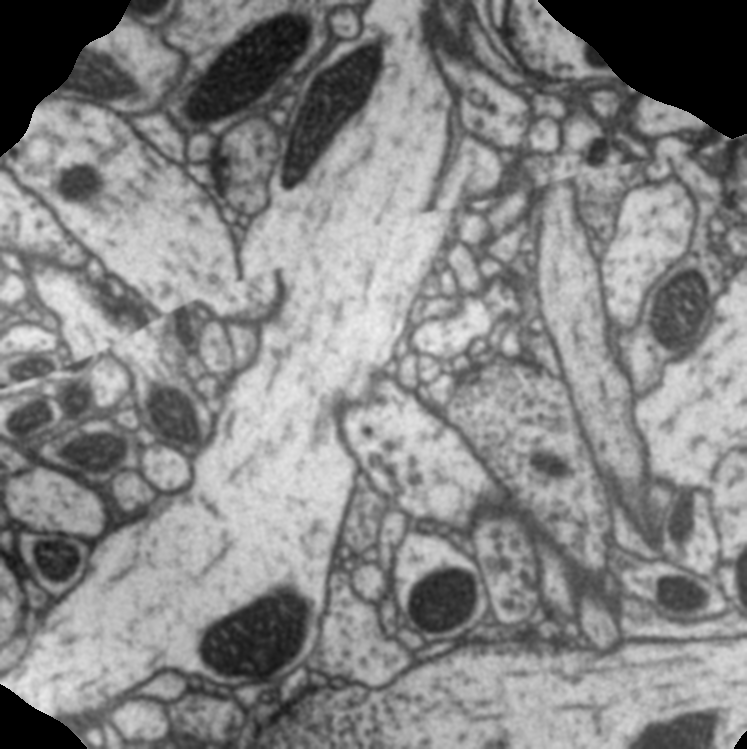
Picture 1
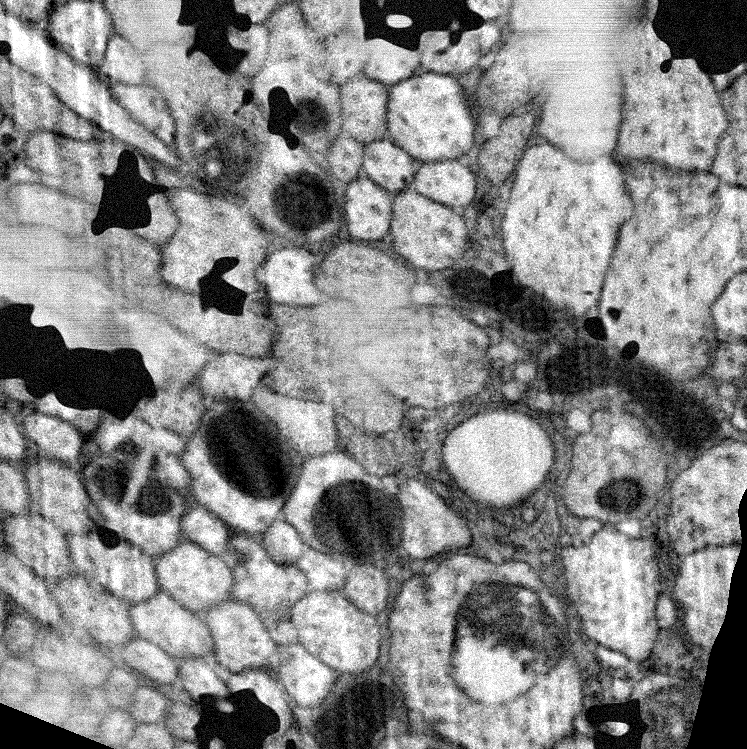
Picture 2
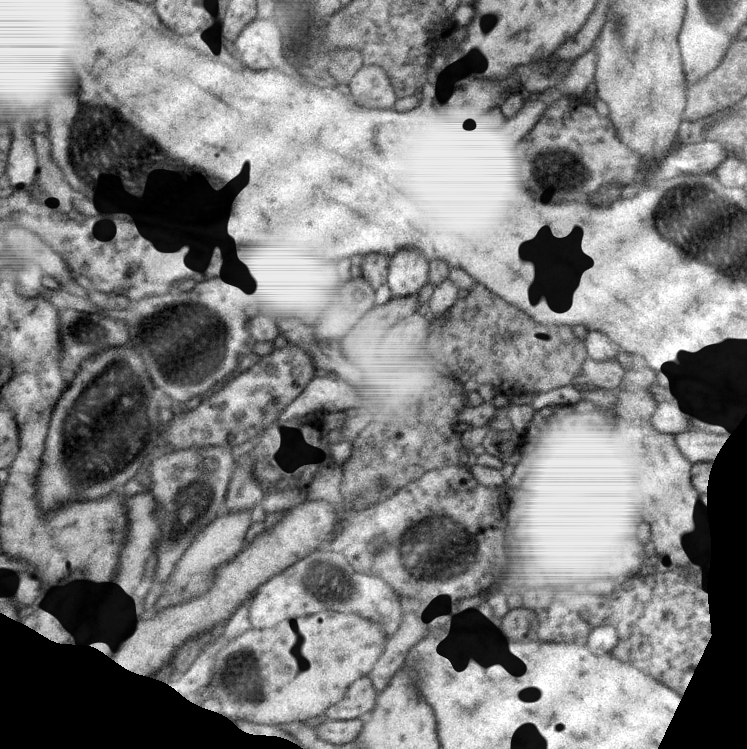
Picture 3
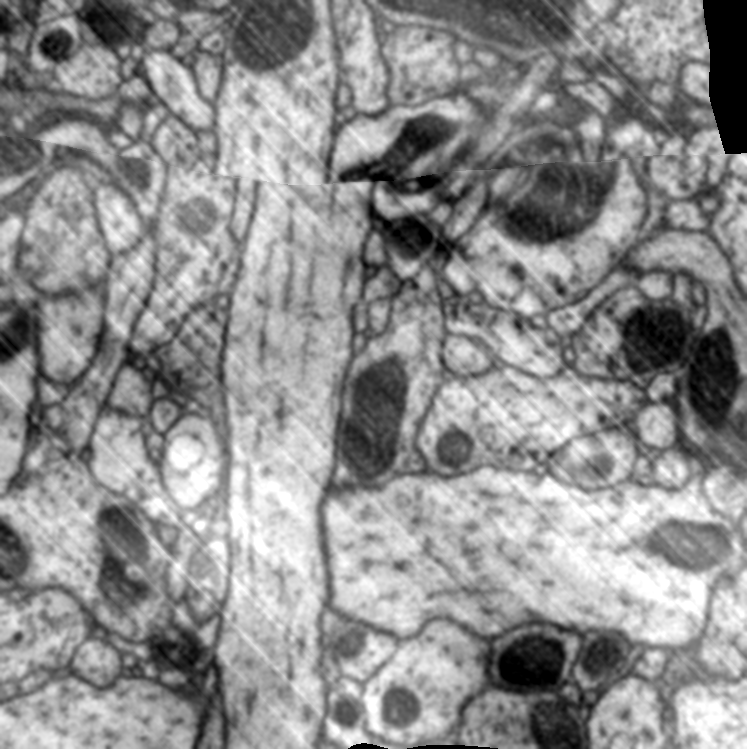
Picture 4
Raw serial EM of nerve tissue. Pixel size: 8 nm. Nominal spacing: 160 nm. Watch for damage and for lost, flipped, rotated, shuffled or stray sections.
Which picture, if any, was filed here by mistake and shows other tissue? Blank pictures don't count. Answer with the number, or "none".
2

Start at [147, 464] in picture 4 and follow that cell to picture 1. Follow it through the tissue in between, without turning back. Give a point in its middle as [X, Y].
[353, 647]

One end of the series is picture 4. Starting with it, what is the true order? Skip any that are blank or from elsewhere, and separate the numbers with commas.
4, 1, 3

